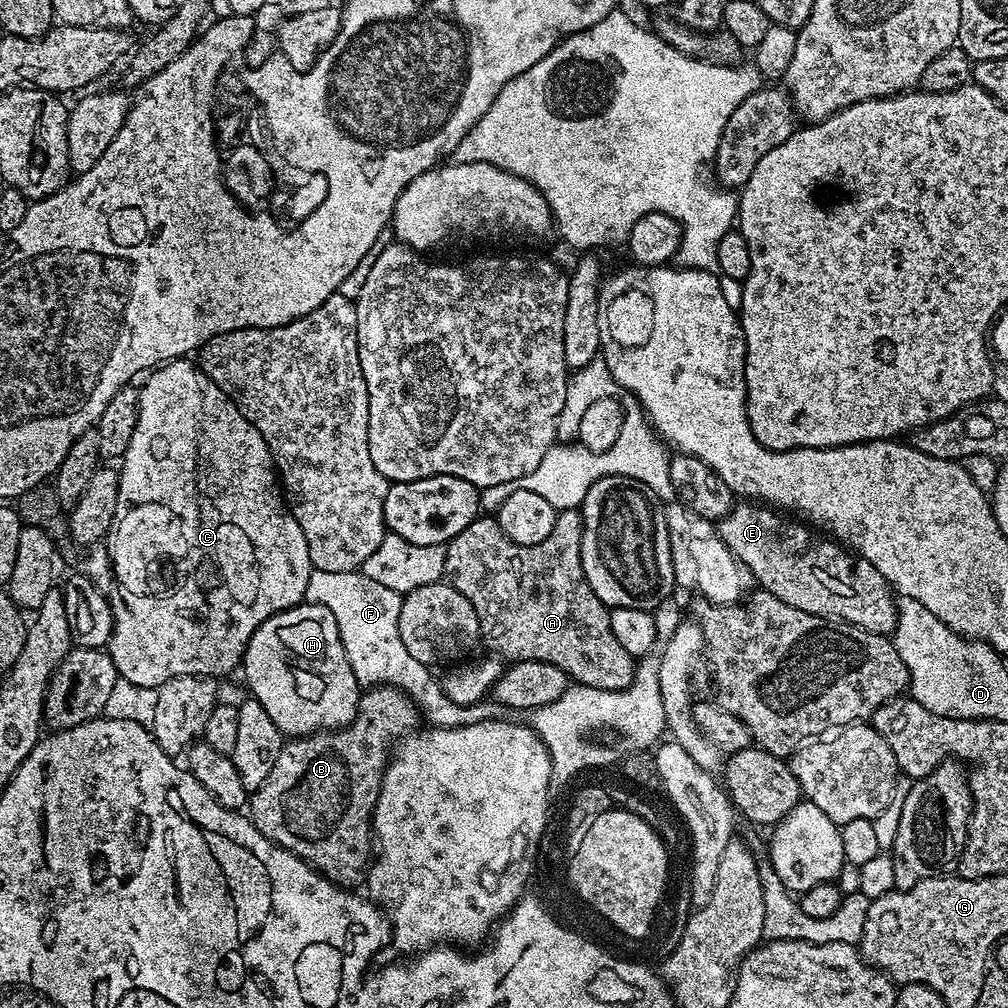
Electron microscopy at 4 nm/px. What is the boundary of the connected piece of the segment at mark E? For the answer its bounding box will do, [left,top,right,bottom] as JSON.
[718,502,898,636]

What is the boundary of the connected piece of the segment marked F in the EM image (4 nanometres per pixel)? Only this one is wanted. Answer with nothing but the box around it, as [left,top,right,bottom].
[304,570,429,692]

